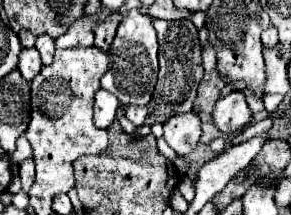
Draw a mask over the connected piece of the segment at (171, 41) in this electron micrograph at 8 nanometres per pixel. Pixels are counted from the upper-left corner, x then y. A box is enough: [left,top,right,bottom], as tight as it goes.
[125,21,203,125]

